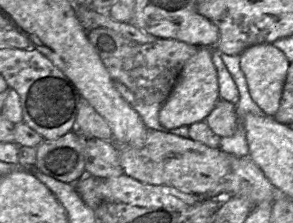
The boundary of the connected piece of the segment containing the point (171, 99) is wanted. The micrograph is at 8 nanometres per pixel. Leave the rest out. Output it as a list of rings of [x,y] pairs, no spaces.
[[[198,47],[181,69],[176,83],[159,111],[159,123],[167,129],[204,121],[219,100],[218,76],[212,61],[212,48]]]

